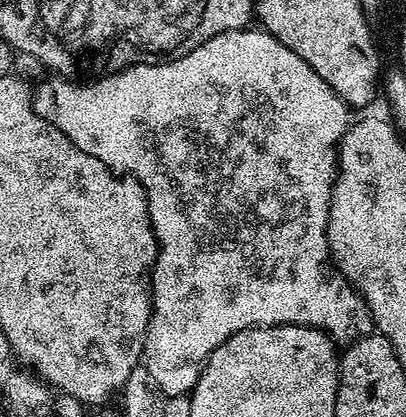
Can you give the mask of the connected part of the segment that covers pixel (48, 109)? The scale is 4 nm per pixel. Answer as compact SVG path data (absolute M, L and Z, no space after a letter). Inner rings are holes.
M245 29L218 33L214 37L210 37L210 41L198 45L198 49L186 53L186 57L172 59L169 63L135 63L133 67L128 67L125 71L116 71L112 75L96 77L91 81L73 81L68 77L48 77L52 79L46 80L45 83L35 84L32 92L32 104L38 115L53 123L62 133L66 133L66 137L76 139L76 143L80 143L80 149L84 147L82 153L92 151L92 155L100 155L100 159L104 159L104 163L112 163L112 167L120 167L123 171L136 171L136 175L140 175L140 179L144 179L142 189L147 193L147 197L152 198L152 223L156 223L156 232L158 232L156 238L159 243L164 243L164 251L160 251L160 267L156 267L156 312L150 317L150 325L144 338L142 365L150 373L154 385L163 395L187 396L192 388L195 387L200 376L200 368L210 357L210 353L214 353L214 349L218 349L218 345L222 345L227 339L234 337L234 333L242 333L248 327L277 327L282 323L316 327L320 331L327 331L329 336L340 345L355 343L357 339L373 334L374 331L372 314L366 305L366 301L348 284L344 274L336 268L336 264L332 261L332 250L328 248L328 214L332 204L332 189L336 185L336 176L338 174L338 148L340 139L348 132L348 128L353 122L353 112L348 104L342 101L342 97L338 97L338 93L334 93L334 89L330 85L326 85L326 81L322 81L322 77L318 77L318 73L314 69L310 69L310 65L306 65L306 61L302 61L302 57L298 57L298 53L286 49L286 45L282 45L282 41L275 39L269 31L263 29L252 30Z

